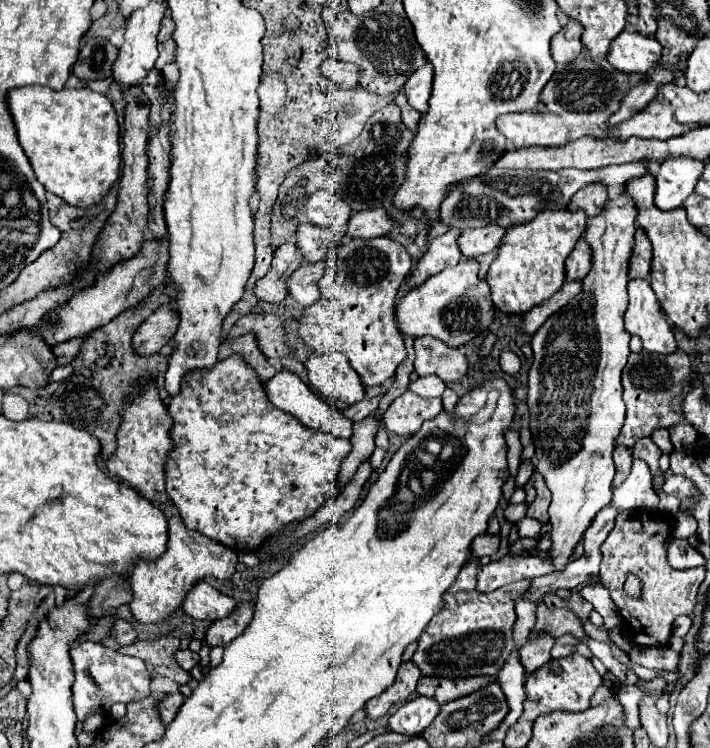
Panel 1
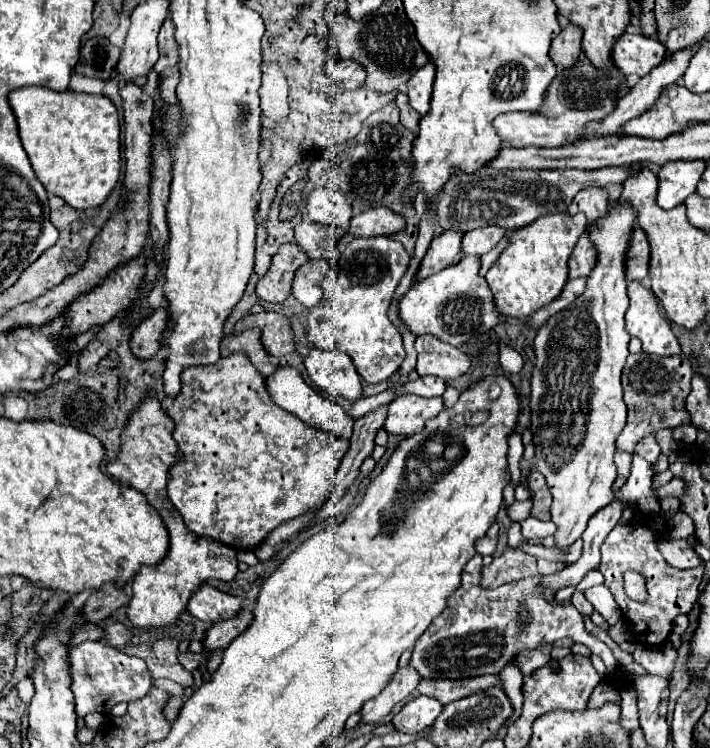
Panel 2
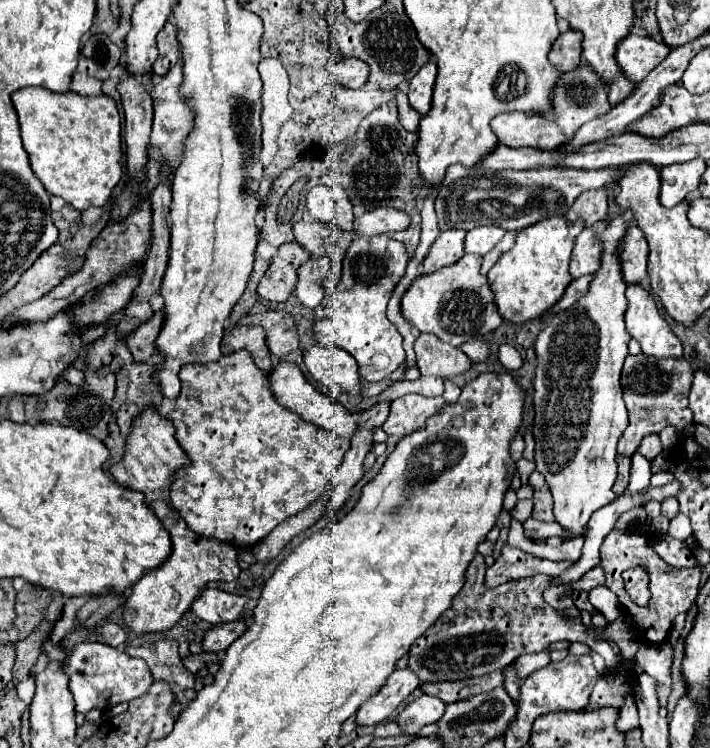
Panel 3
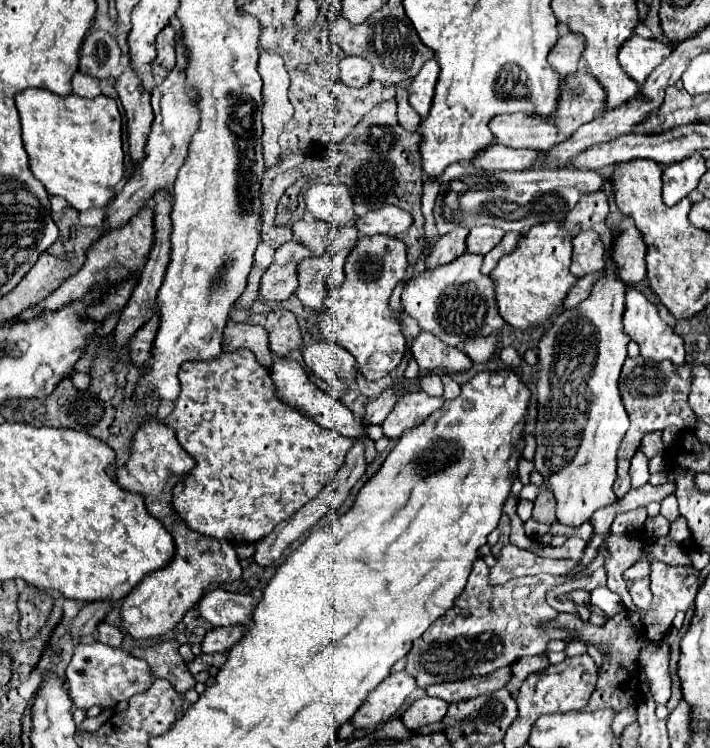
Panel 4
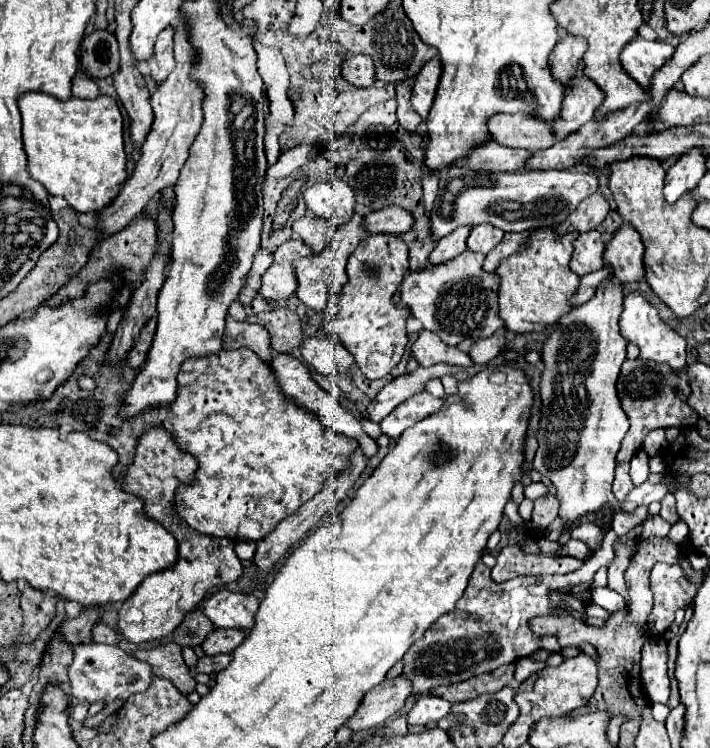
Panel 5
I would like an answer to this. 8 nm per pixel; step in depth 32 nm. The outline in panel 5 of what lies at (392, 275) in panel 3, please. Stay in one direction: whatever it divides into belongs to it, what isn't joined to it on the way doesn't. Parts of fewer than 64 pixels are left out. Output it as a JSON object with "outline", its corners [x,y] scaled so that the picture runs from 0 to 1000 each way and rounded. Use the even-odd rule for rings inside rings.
{"outline":[[[521,313],[515,316],[513,329],[501,332],[501,342],[496,337],[490,345],[487,366],[490,377],[482,382],[479,393],[470,396],[473,404],[468,404],[476,417],[473,422],[456,425],[456,447],[465,455],[479,457],[499,476],[518,508],[532,508],[549,500],[575,460],[572,425],[577,417],[552,406],[555,390],[575,366],[575,329],[552,313]]]}

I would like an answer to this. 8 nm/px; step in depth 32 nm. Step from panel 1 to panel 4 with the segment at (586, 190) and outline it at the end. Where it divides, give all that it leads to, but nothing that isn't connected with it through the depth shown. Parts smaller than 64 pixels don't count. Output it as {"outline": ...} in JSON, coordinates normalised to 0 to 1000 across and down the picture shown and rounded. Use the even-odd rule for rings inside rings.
{"outline":[[[842,254],[842,257],[823,259],[814,267],[814,273],[800,283],[797,299],[800,305],[806,299],[817,299],[823,307],[823,305],[834,305],[837,299],[854,294],[854,289],[856,289],[856,267],[854,267],[851,254]]]}

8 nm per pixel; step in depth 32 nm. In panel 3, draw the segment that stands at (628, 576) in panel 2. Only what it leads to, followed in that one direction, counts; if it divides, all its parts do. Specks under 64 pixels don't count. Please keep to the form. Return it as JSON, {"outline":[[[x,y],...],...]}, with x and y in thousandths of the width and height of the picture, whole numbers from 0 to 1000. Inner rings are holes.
{"outline":[[[890,759],[885,765],[879,765],[879,781],[882,781],[882,791],[887,794],[887,799],[907,810],[913,807],[913,767],[907,765],[907,759]]]}

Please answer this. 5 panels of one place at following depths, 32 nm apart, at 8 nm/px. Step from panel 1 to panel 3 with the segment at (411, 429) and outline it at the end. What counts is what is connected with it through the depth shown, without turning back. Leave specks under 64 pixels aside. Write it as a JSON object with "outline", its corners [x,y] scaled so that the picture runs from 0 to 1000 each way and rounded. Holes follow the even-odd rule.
{"outline":[[[572,527],[566,532],[558,532],[549,540],[549,556],[541,564],[538,575],[549,583],[572,583],[592,572],[597,572],[597,564],[617,553],[625,543],[625,532],[600,532],[592,527]]]}

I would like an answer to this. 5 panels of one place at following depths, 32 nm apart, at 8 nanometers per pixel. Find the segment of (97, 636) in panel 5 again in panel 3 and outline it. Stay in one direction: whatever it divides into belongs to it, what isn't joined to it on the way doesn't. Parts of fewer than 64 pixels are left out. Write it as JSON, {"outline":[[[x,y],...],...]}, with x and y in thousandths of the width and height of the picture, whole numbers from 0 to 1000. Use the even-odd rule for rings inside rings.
{"outline":[[[149,832],[141,837],[141,856],[152,864],[161,864],[161,866],[169,866],[175,864],[180,853],[180,845],[169,837],[169,834],[158,834],[158,832]]]}

